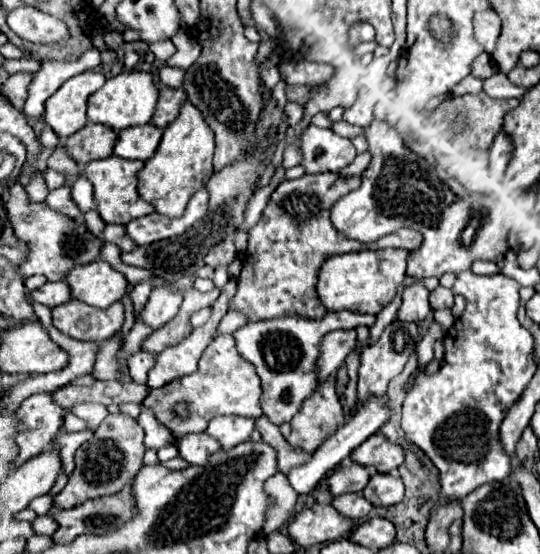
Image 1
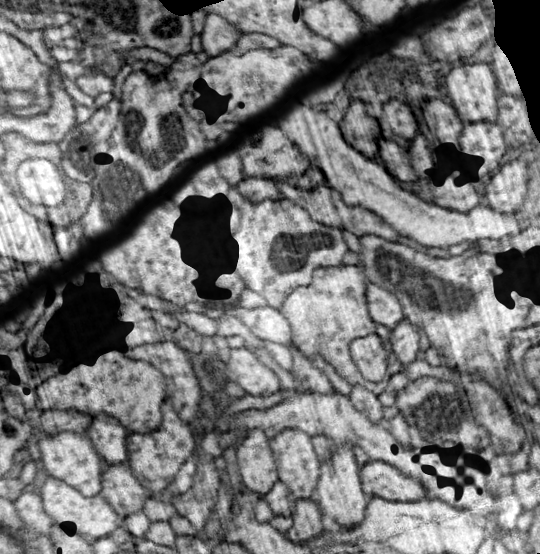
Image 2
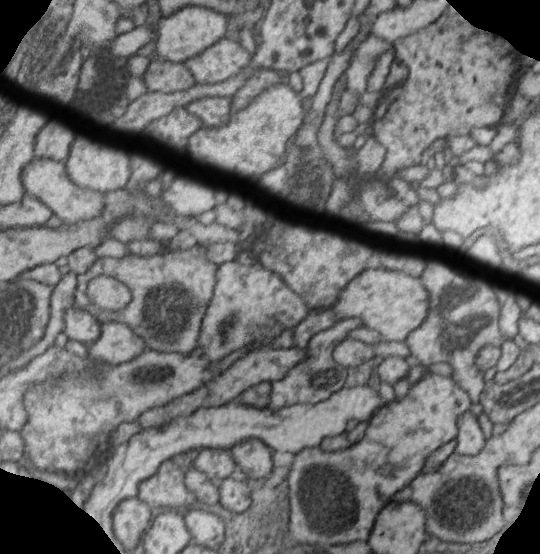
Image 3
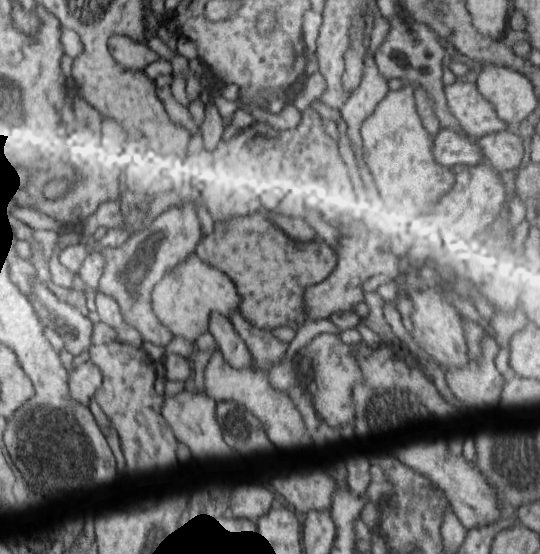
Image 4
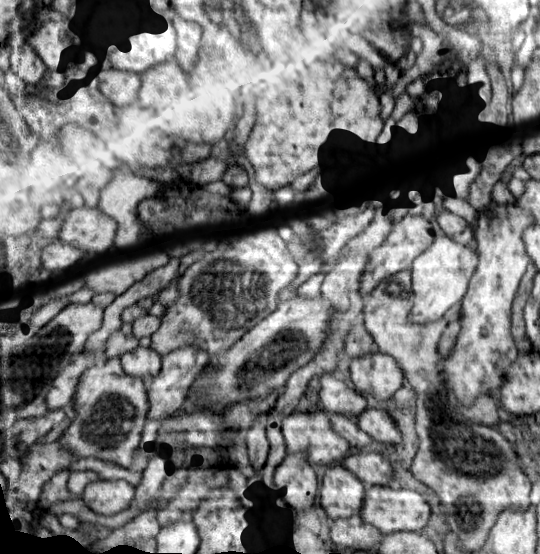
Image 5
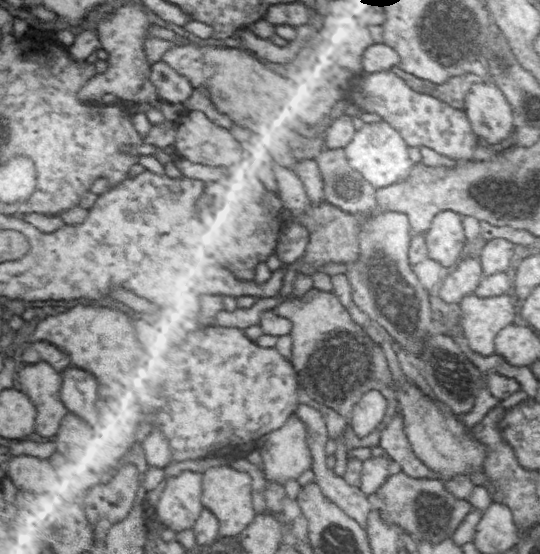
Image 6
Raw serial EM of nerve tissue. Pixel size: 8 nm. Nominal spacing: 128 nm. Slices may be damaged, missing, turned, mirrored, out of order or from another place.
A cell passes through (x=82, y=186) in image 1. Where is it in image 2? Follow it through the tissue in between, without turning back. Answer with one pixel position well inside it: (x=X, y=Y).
(x=185, y=479)

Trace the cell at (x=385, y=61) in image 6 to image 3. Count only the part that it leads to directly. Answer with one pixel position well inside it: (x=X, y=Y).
(x=469, y=440)

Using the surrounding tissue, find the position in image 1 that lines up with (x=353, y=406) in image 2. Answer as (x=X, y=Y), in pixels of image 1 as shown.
(x=126, y=385)

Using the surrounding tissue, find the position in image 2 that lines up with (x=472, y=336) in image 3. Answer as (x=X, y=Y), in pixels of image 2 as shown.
(x=156, y=110)

